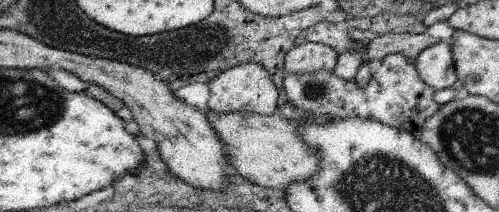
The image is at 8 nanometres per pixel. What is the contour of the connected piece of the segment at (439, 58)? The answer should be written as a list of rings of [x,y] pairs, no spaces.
[[[438,41],[436,45],[420,51],[414,65],[420,79],[426,85],[430,85],[434,91],[458,87],[458,77],[454,71],[450,45]]]

